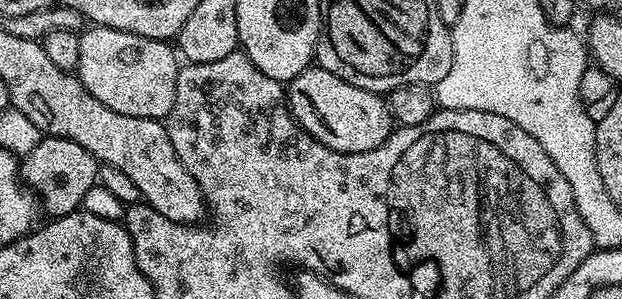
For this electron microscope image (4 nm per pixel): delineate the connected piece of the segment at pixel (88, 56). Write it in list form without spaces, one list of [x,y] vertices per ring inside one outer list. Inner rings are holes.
[[[88,26],[79,33],[78,66],[75,75],[102,106],[147,120],[163,121],[174,106],[181,65],[171,43],[142,38],[126,30]]]

